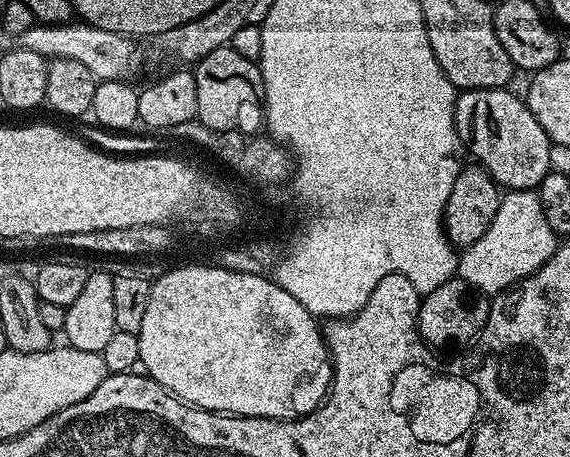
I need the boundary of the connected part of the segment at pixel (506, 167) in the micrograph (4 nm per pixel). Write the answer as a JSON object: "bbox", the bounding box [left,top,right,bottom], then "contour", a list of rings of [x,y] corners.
{"bbox":[454,87,552,189],"contour":[[[509,87],[468,88],[457,93],[454,101],[456,130],[463,145],[475,161],[503,189],[537,189],[539,182],[552,170],[550,151],[552,145],[544,126],[536,122],[532,110],[528,110],[525,99]]]}

